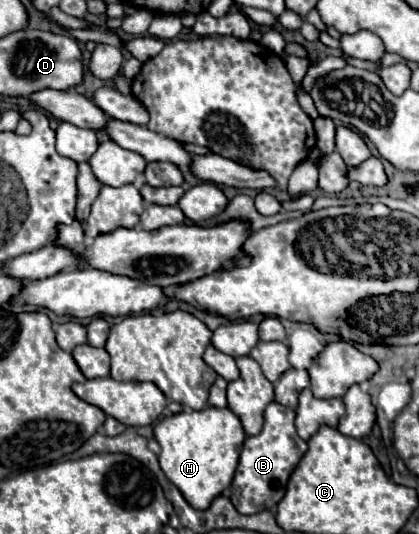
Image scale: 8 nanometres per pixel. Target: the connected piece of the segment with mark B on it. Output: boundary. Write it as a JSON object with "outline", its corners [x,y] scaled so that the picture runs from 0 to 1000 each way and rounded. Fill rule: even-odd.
{"outline":[[[649,751],[630,770],[630,803],[606,818],[587,818],[573,848],[573,867],[549,912],[549,934],[563,957],[582,964],[606,964],[616,957],[659,949],[683,923],[683,901],[692,886],[702,882],[730,841],[730,826],[716,822],[702,803],[702,766]]]}

